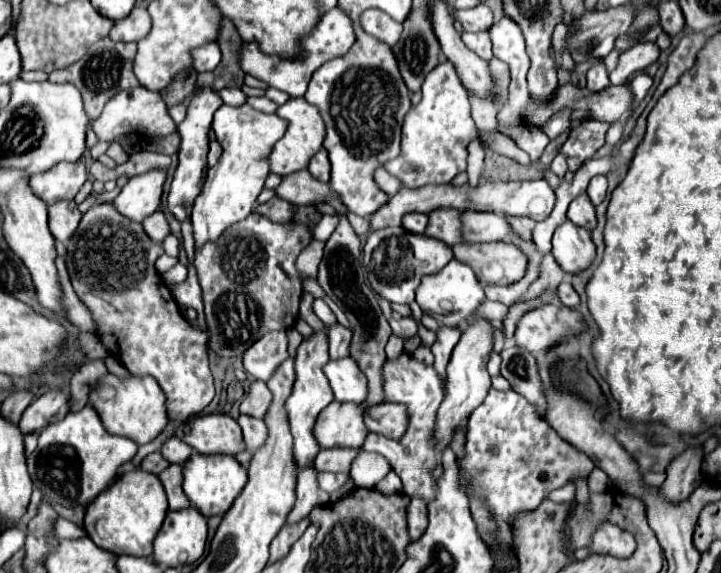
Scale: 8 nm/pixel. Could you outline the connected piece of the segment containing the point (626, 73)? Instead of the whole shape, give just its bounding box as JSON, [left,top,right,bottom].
[608,41,660,85]

